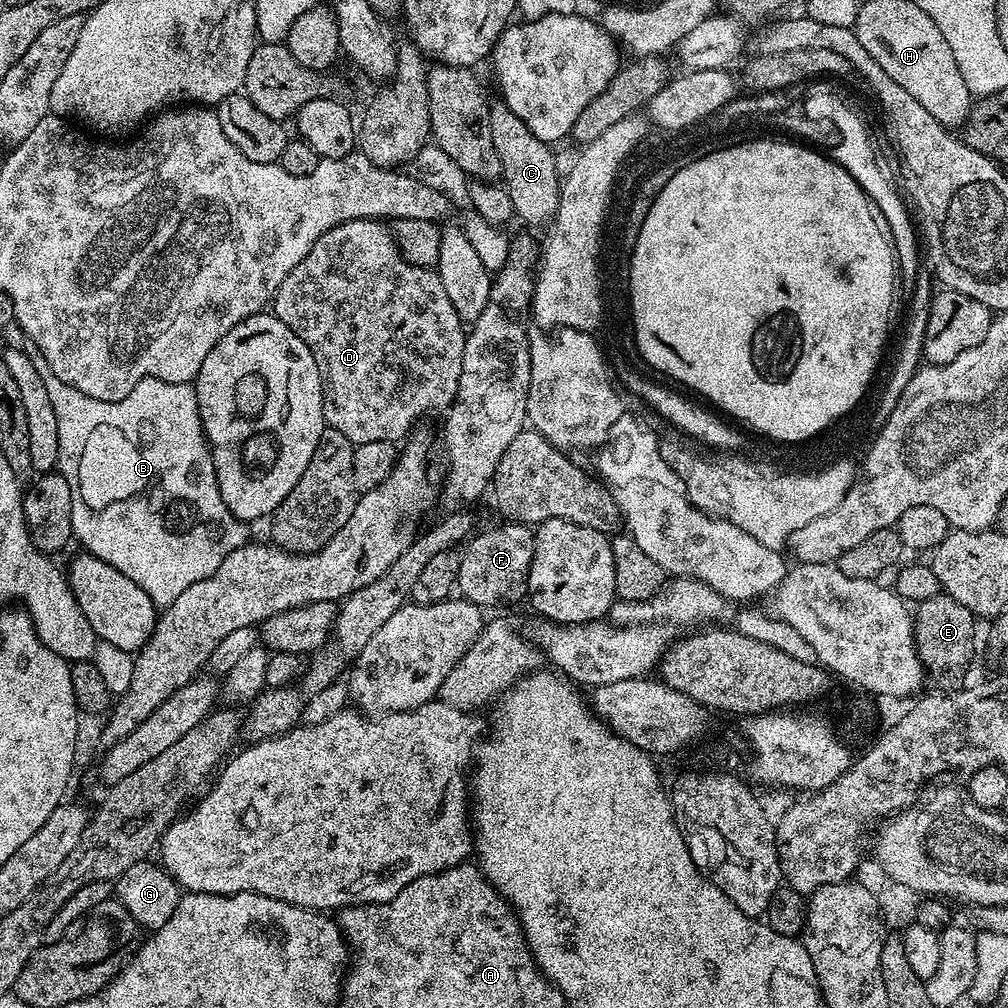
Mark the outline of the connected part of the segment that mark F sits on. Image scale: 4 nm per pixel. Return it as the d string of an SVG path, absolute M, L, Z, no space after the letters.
M500 522L497 528L473 535L462 552L462 570L458 570L459 595L472 604L516 604L528 595L530 566L534 562L535 531L527 524Z

